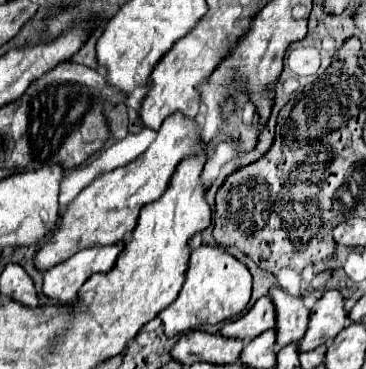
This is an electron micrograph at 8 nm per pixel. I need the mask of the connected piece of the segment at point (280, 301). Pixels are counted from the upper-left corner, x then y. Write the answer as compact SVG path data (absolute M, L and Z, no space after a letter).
M276 286L270 288L268 296L274 300L276 306L276 330L278 330L276 348L280 350L282 346L304 338L304 330L308 330L310 310L304 306L302 296L286 294Z

